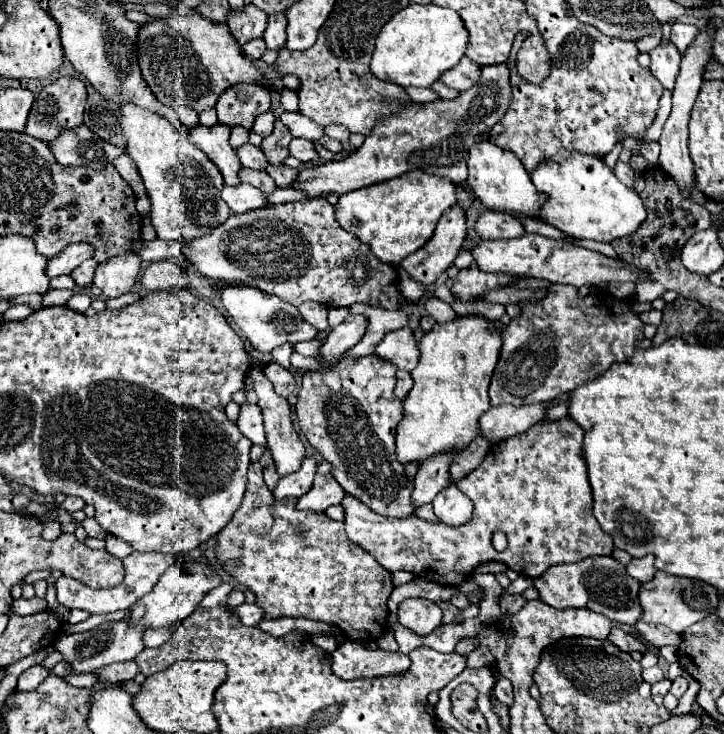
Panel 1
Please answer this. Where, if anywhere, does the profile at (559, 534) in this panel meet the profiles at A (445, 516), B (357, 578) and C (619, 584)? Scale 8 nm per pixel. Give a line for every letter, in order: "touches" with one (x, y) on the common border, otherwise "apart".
A: touches (472, 509)
B: touches (364, 549)
C: touches (571, 562)

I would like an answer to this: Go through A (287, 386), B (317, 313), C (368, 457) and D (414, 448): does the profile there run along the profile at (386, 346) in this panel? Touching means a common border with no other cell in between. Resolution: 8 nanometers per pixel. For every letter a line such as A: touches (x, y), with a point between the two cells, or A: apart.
A: apart
B: apart
C: touches (385, 361)
D: touches (419, 356)

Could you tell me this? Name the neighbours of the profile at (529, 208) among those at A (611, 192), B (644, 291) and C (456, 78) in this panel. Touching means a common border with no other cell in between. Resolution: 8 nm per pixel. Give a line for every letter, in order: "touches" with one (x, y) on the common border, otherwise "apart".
A: touches (537, 191)
B: apart
C: apart

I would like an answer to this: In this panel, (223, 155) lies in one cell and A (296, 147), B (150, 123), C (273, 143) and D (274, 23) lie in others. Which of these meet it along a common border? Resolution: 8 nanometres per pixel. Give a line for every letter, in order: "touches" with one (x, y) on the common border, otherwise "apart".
A: apart
B: touches (206, 155)
C: apart
D: apart

